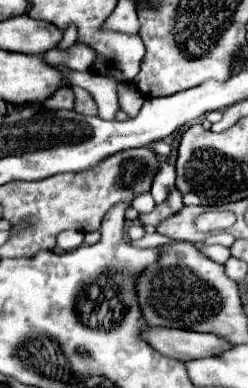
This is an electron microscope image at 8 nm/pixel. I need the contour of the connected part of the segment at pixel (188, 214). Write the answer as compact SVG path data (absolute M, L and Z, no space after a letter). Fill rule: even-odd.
M186 206L184 208L184 212L178 212L178 214L174 214L172 218L168 218L168 220L164 220L156 230L160 232L160 234L164 234L164 236L170 236L170 238L174 238L174 240L188 240L188 242L200 242L202 240L202 234L194 228L194 220L196 220L196 216L198 214L202 214L204 210L208 210L208 208L204 208L204 206Z

